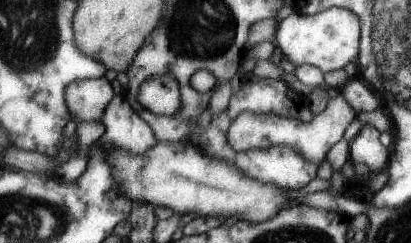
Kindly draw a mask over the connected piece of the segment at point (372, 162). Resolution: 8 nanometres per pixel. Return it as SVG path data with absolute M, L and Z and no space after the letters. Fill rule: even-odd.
M368 124L362 127L360 133L349 144L349 160L353 165L365 164L373 172L389 165L391 149L382 145L380 134L379 130Z

